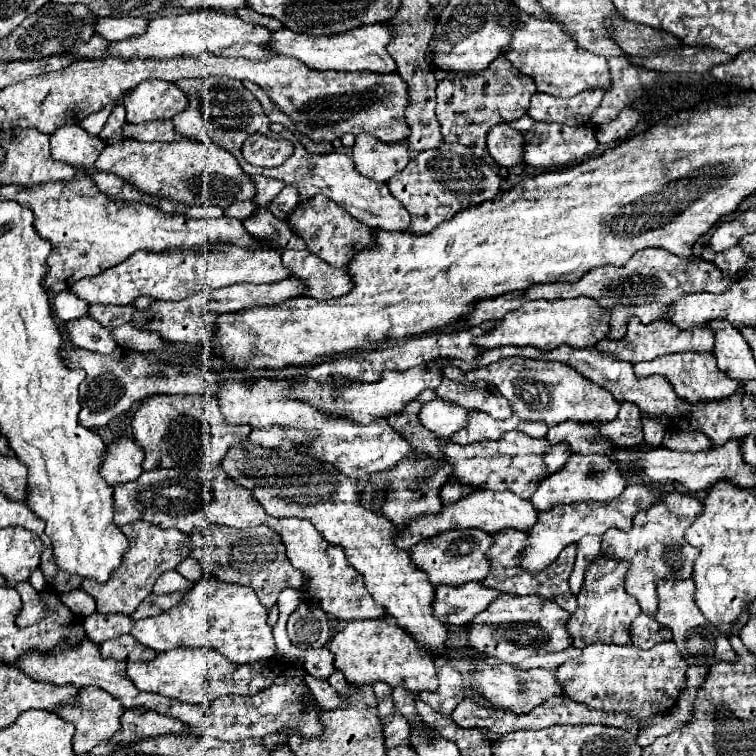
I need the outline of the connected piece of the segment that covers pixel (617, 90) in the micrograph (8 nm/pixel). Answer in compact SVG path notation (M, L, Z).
M625 56L609 58L609 72L613 80L611 88L605 92L599 108L593 112L591 124L603 124L607 120L613 120L619 108L629 106L631 100L641 94L641 90L647 90L661 80L661 74L645 72L645 68L633 66Z

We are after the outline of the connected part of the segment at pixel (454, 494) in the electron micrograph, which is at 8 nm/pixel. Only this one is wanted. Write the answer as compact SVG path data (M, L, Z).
M449 482L449 484L445 484L445 486L441 488L441 502L455 502L455 500L461 500L465 494L471 494L471 490L475 490L475 488L463 488L461 484Z

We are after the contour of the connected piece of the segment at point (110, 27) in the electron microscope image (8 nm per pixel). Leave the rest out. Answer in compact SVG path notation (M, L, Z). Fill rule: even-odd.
M99 18L95 24L95 32L107 40L125 40L137 36L147 28L145 18Z

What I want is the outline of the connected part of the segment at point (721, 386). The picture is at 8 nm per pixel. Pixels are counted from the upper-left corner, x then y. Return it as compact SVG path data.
M679 352L679 354L667 354L651 362L639 362L635 364L635 374L637 376L651 376L659 374L671 382L673 388L677 388L677 396L681 400L687 400L691 404L699 402L713 402L713 400L725 400L733 396L739 388L741 382L731 380L725 372L721 372L715 364L713 354L703 354L703 352Z

